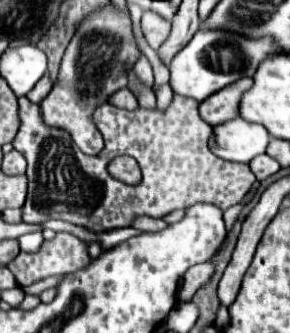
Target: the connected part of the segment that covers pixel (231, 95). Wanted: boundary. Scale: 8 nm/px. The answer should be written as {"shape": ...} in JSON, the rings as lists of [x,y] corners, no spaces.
{"shape":[[[241,78],[241,82],[233,82],[233,86],[225,86],[217,94],[211,94],[199,104],[199,114],[211,126],[221,124],[225,120],[237,118],[239,114],[239,100],[243,92],[253,84],[251,78]]]}

